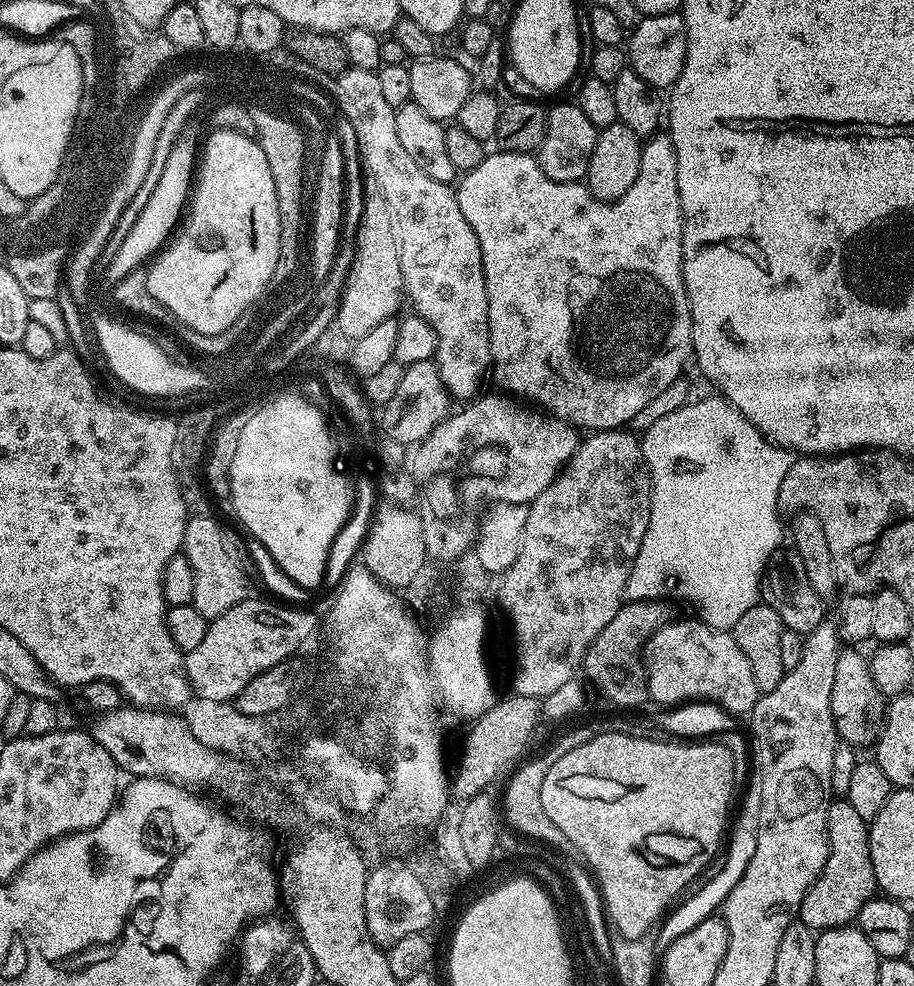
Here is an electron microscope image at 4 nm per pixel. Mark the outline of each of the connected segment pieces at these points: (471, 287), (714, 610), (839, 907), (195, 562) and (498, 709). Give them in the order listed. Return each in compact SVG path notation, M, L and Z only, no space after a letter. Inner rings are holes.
M349 66L335 77L334 83L335 105L353 126L363 167L378 186L378 190L382 190L386 206L390 206L390 214L394 214L404 290L410 304L412 300L416 307L413 308L415 315L421 316L436 331L439 346L434 359L436 367L440 369L440 377L453 397L458 396L464 400L462 402L471 401L481 391L480 383L483 382L484 375L489 375L492 363L488 341L486 278L482 270L482 250L478 246L478 238L474 230L470 230L470 222L466 222L458 206L453 185L434 182L434 178L430 178L430 174L426 174L426 170L422 170L422 166L418 166L418 162L414 162L414 158L406 154L402 141L398 138L398 126L394 123L396 109L390 106L390 102L386 102L376 73Z
M712 394L705 400L696 400L693 404L684 404L665 416L660 416L648 429L642 433L641 452L644 455L644 465L647 468L648 479L651 480L651 498L649 525L646 526L645 537L642 538L641 548L634 558L629 580L626 582L624 595L629 601L648 600L651 602L669 602L668 600L685 600L696 607L695 615L712 628L730 630L760 600L760 577L772 558L773 552L781 547L780 540L780 487L786 478L786 470L790 470L794 456L787 448L772 443L768 437L763 436L744 415L725 400L723 395Z
M844 798L844 808L840 808L840 824L836 824L836 828L840 828L840 840L828 840L828 872L820 871L824 880L828 880L828 912L820 912L820 932L824 931L824 916L832 920L833 928L853 923L866 900L877 891L873 863L870 862L868 822L859 817L854 806L848 808L848 803Z
M215 515L206 518L192 517L184 521L184 546L182 554L190 562L194 570L193 606L208 621L226 614L230 606L238 606L238 602L249 599L248 576L236 556L228 546L224 537L224 528L216 521Z
M508 694L505 700L490 705L488 709L485 707L477 719L471 721L469 728L472 729L464 740L464 749L461 750L460 761L456 764L456 773L451 773L451 799L463 802L474 798L479 792L489 791L493 787L491 784L499 778L500 771L511 760L519 761L525 755L524 747L536 728L536 719L540 720L541 716L541 701L535 696Z

